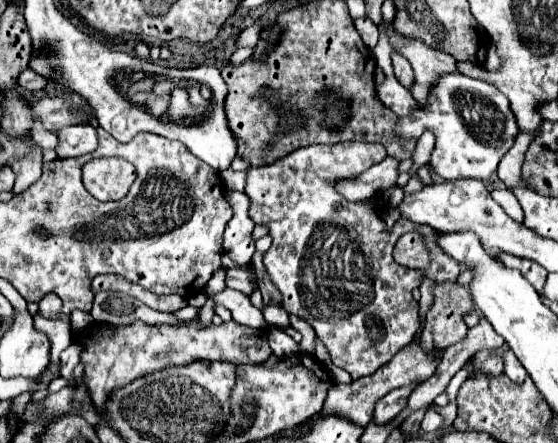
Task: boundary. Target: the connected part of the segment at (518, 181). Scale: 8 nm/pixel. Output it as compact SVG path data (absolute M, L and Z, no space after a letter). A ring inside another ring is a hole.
M520 133L516 137L516 143L514 147L506 153L506 157L500 161L500 167L498 167L498 177L500 181L510 187L510 189L516 189L516 187L522 187L522 189L532 189L528 187L526 181L522 181L522 173L520 173L520 163L524 161L524 153L526 153L526 147L530 145L532 141L532 135L526 135L526 133Z

